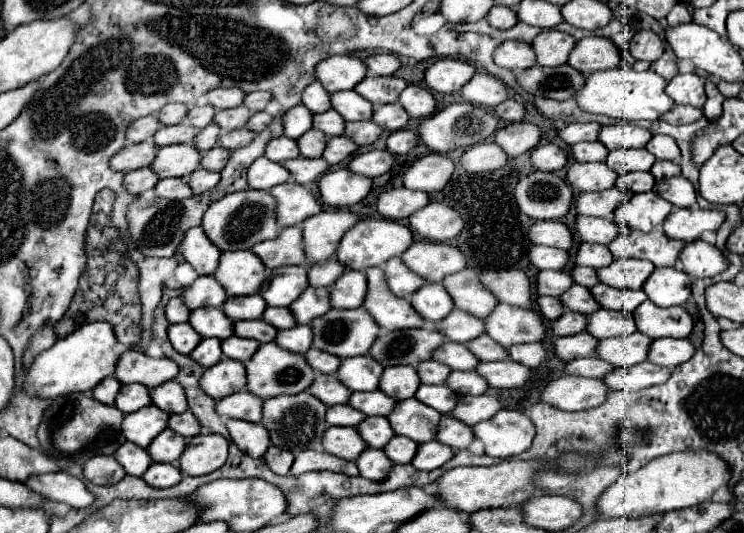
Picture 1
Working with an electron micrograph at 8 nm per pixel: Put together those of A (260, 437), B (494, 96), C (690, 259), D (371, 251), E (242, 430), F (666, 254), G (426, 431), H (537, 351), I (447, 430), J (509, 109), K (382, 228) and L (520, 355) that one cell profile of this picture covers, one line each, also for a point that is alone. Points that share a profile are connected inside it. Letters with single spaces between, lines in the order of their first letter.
A E
B
C
D K
F
G
H L
I
J

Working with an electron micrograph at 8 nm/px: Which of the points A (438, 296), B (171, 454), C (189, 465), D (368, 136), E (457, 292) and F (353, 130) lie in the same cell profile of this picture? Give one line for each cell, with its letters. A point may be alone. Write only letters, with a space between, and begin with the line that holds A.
A
B
C
D F
E

